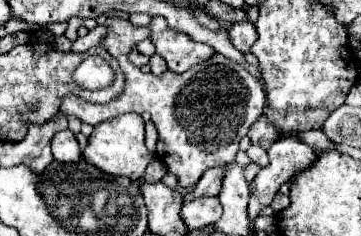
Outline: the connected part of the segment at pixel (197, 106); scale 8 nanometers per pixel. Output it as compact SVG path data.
M108 19L106 25L108 35L100 45L106 47L108 53L117 59L123 73L128 73L124 93L102 107L90 105L69 93L62 99L62 111L94 127L124 113L148 111L152 115L152 123L158 129L156 155L162 157L162 163L168 167L170 173L178 177L178 183L182 187L194 187L204 171L232 161L238 153L240 139L248 133L250 123L254 123L254 119L262 115L262 107L266 101L262 85L258 85L258 81L254 81L254 77L250 77L246 69L222 55L212 55L208 61L198 63L176 77L144 75L139 67L128 61L128 55L140 41L149 38L149 27L134 27L130 21L124 19Z

